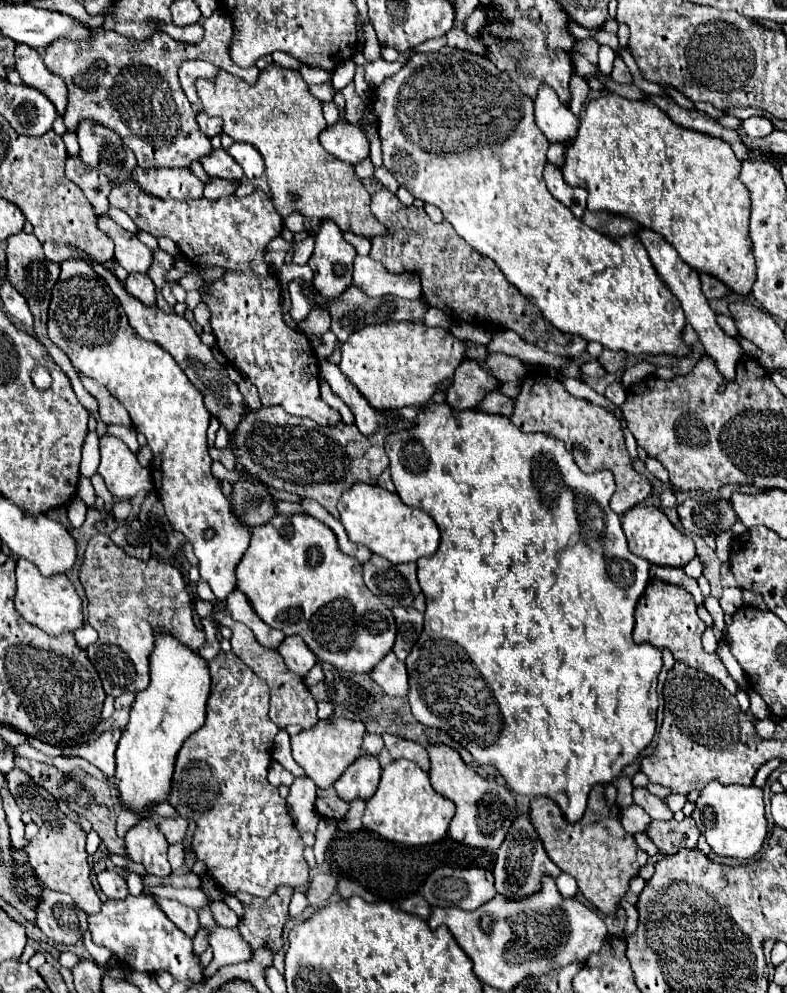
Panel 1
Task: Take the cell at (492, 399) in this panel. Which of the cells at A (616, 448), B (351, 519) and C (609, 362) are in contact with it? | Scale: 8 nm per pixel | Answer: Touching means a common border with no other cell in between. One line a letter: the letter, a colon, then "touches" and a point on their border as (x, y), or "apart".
A: touches (514, 407)
B: apart
C: apart

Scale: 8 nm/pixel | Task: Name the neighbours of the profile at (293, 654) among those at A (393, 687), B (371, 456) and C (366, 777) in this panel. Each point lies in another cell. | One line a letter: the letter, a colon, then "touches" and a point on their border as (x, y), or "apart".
A: apart
B: apart
C: apart

